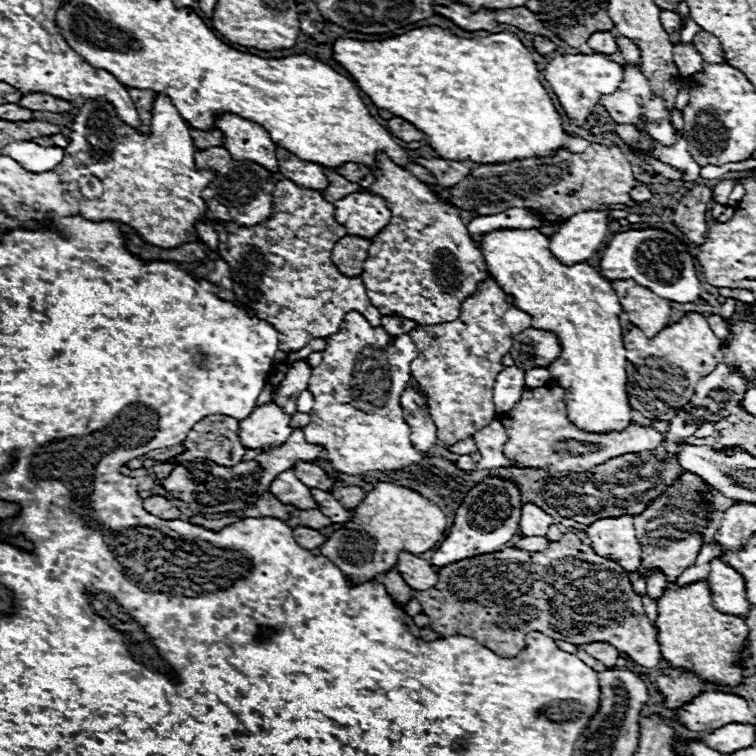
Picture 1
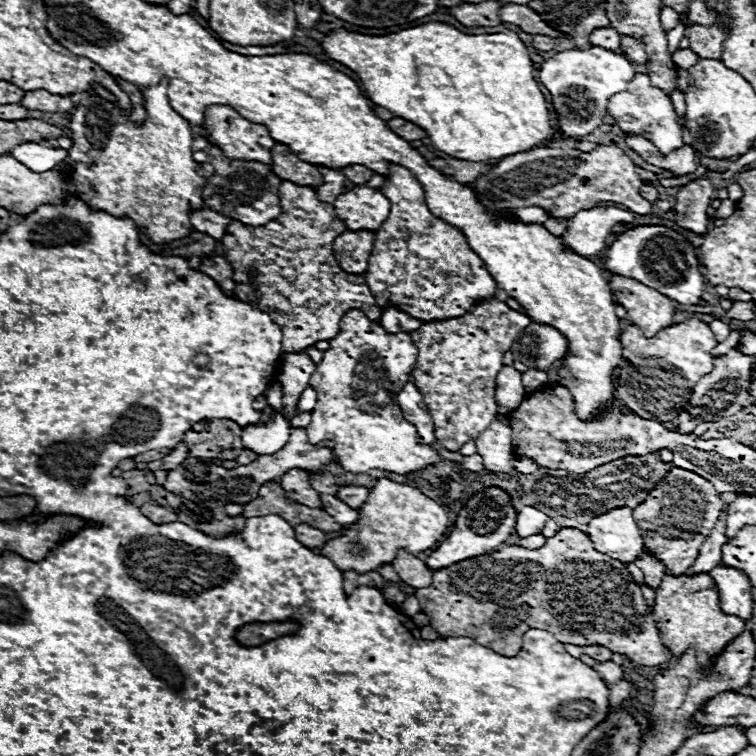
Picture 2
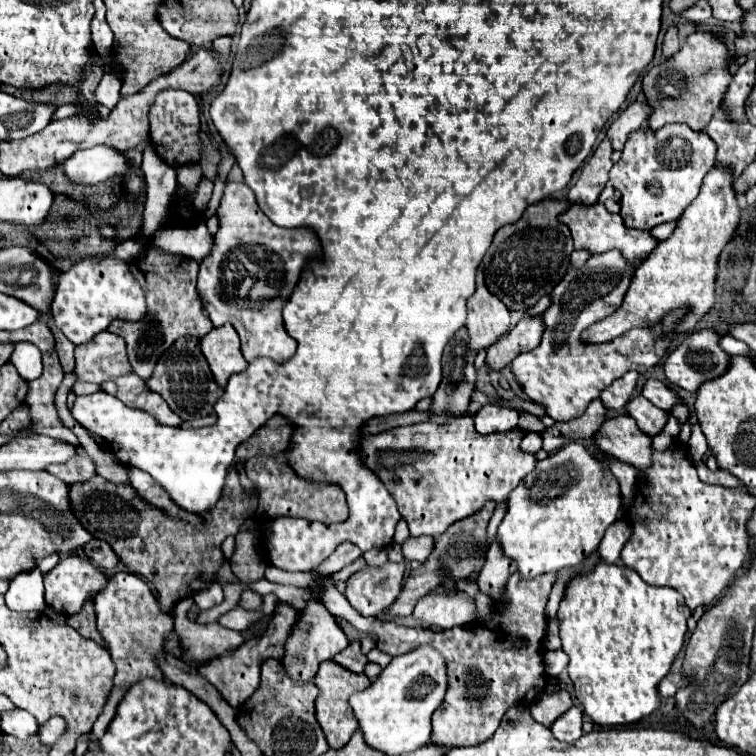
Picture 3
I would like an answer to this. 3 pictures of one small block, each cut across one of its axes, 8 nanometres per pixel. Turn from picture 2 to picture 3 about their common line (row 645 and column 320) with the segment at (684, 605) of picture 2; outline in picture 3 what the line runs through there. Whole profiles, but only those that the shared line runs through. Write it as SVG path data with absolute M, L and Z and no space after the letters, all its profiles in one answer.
M326 660L318 668L318 674L314 678L314 684L320 690L320 694L316 698L316 720L318 720L320 728L324 730L324 736L328 740L330 748L342 748L342 746L348 744L348 740L352 738L352 734L358 728L358 722L354 720L354 714L352 714L352 708L348 704L348 698L350 698L352 692L364 690L370 684L370 680L366 678L366 674L350 672L350 670L342 668L340 664L336 664L334 660Z

